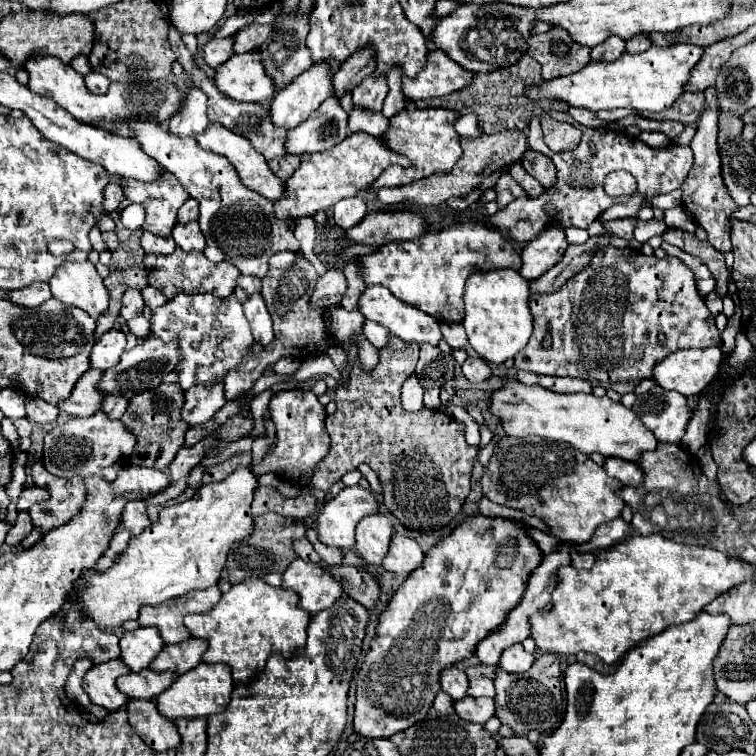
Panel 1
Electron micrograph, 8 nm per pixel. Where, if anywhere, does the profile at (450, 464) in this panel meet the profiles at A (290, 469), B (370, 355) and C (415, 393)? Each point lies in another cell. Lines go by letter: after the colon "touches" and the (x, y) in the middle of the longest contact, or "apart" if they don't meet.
A: touches (327, 452)
B: touches (373, 368)
C: touches (400, 398)

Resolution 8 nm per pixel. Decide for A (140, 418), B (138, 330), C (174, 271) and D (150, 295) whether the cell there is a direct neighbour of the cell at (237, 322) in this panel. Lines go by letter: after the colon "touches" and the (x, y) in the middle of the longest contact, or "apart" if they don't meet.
A: touches (179, 387)
B: touches (148, 326)
C: touches (202, 293)
D: touches (160, 305)

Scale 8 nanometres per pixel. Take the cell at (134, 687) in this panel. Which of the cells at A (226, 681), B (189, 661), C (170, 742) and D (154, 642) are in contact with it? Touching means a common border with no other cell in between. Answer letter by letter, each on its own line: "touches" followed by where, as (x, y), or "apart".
A: touches (166, 689)
B: touches (163, 671)
C: touches (143, 699)
D: touches (141, 670)

